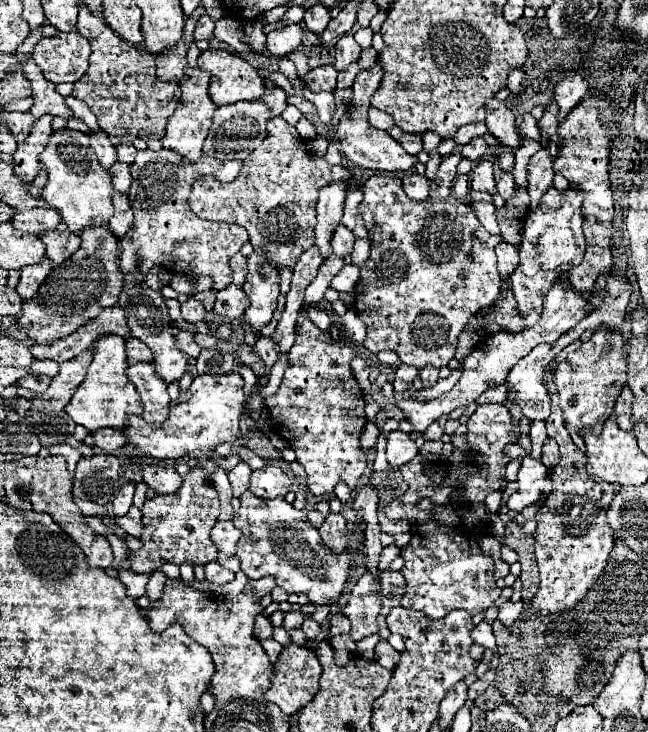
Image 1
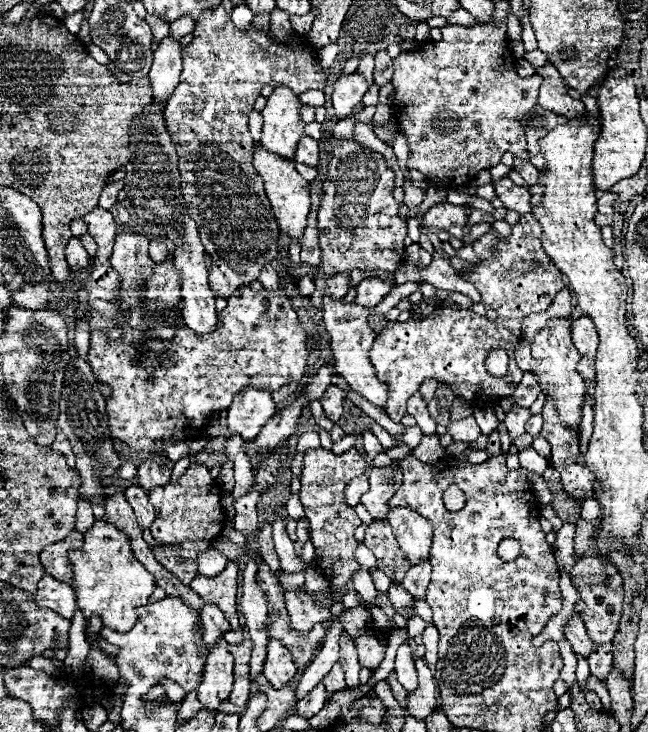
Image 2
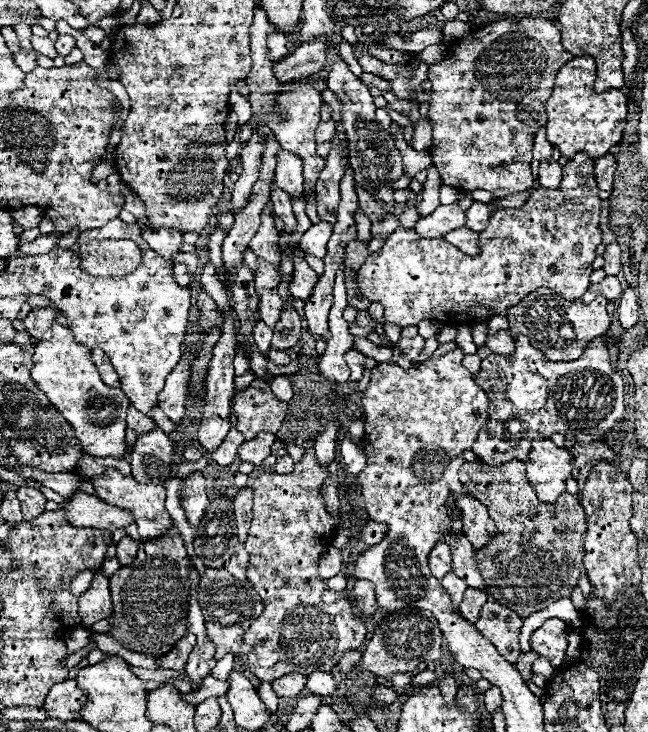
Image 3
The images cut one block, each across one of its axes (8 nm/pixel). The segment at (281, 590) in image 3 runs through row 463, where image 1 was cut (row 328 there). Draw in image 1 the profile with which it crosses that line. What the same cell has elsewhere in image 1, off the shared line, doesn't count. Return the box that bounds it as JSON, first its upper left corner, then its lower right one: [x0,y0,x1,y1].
[266,320,366,496]

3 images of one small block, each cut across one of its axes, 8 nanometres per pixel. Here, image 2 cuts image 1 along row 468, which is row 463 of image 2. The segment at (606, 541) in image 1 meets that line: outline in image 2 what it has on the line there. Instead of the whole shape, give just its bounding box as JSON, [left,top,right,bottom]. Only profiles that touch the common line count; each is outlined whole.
[542,396,594,500]

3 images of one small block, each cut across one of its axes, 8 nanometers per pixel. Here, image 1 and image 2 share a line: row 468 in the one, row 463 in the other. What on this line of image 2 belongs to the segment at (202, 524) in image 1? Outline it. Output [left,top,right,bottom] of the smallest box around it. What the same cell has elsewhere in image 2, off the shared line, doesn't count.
[148,460,224,546]

